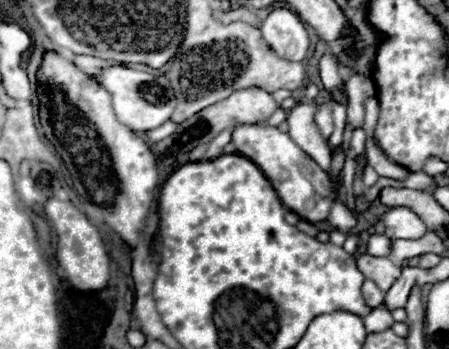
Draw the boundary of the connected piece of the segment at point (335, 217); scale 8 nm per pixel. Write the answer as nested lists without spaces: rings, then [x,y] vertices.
[[[336,196],[328,222],[330,222],[332,226],[336,226],[340,232],[348,234],[348,232],[358,224],[358,216],[356,216],[354,210],[350,210],[350,208]]]

